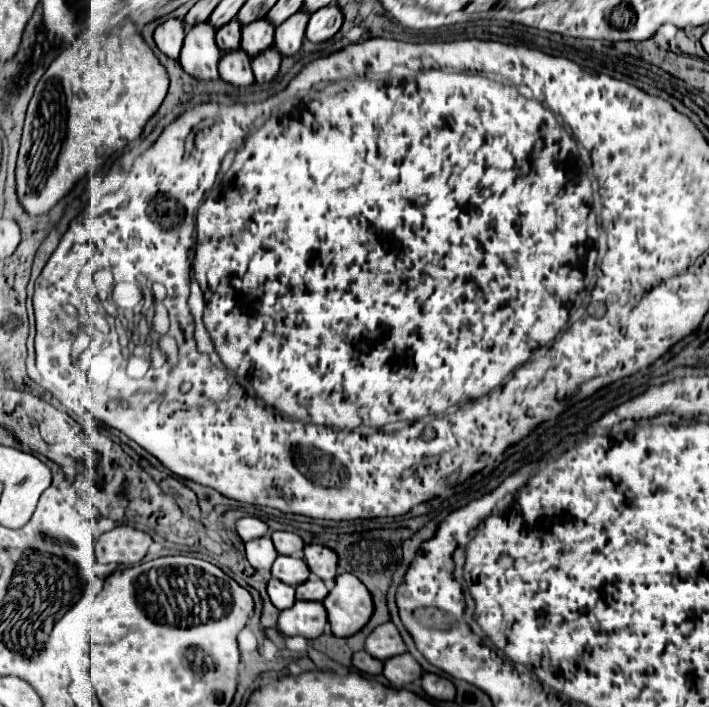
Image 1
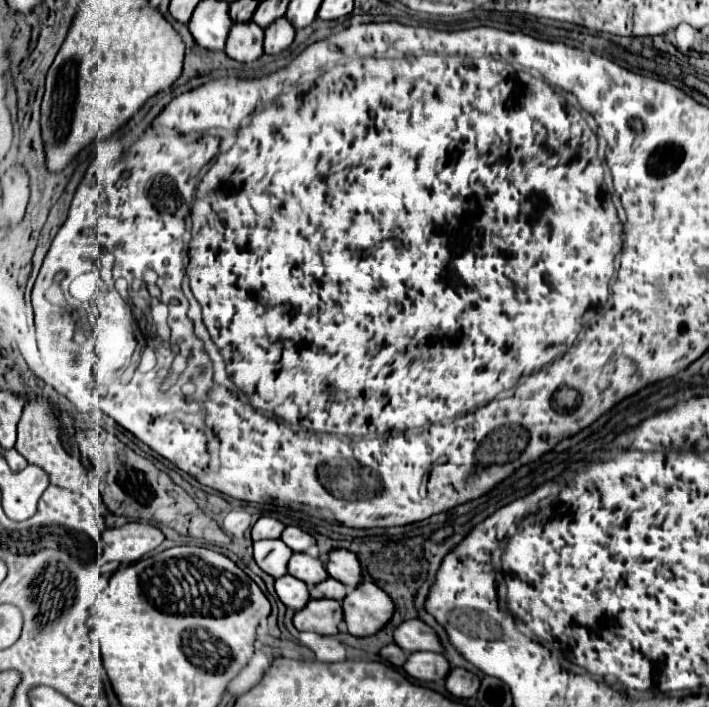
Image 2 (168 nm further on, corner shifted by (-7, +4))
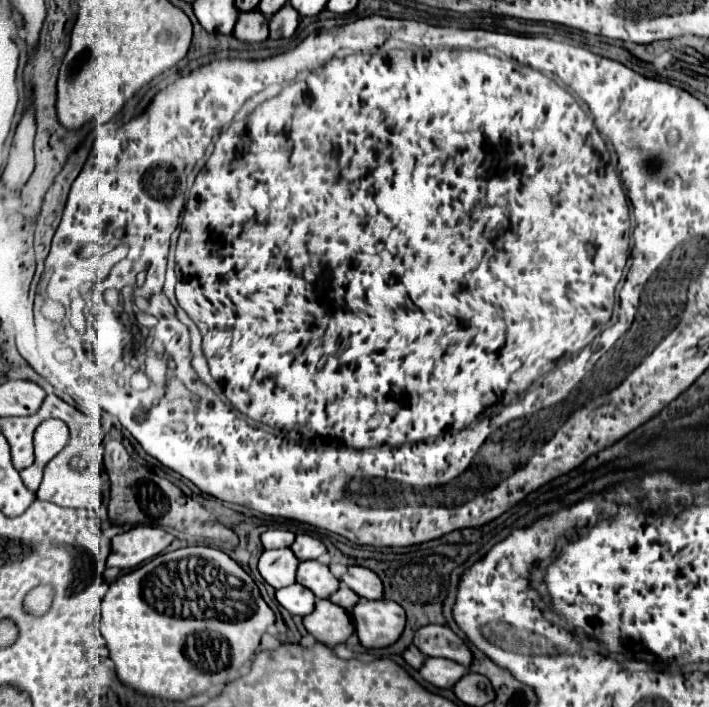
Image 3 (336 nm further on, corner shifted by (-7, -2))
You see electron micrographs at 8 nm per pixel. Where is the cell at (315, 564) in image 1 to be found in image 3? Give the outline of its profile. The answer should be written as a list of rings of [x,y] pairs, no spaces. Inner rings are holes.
[[[349,566],[349,570],[341,576],[341,582],[361,598],[379,600],[383,596],[383,584],[379,576],[363,566]]]

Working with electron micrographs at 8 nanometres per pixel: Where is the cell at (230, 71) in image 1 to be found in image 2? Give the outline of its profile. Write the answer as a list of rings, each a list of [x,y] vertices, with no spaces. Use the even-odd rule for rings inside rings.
[[[237,22],[233,24],[225,52],[239,62],[253,62],[263,54],[263,28],[255,22]]]

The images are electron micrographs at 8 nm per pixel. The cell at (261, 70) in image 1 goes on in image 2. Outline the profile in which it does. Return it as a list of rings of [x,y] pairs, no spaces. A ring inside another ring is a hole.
[[[277,18],[271,26],[265,30],[265,52],[267,54],[279,54],[283,52],[295,38],[295,28],[287,18]]]

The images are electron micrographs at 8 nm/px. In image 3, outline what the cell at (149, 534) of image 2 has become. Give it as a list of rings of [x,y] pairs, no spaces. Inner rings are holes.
[[[135,526],[129,532],[111,538],[111,554],[107,566],[117,566],[123,570],[137,568],[145,560],[161,554],[173,540],[173,534],[163,528]]]

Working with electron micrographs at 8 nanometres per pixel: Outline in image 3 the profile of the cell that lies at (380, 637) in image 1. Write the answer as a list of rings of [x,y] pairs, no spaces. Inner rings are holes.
[[[429,624],[415,632],[413,644],[423,652],[423,656],[441,656],[463,666],[471,664],[471,652],[467,644],[457,638],[447,626]]]

